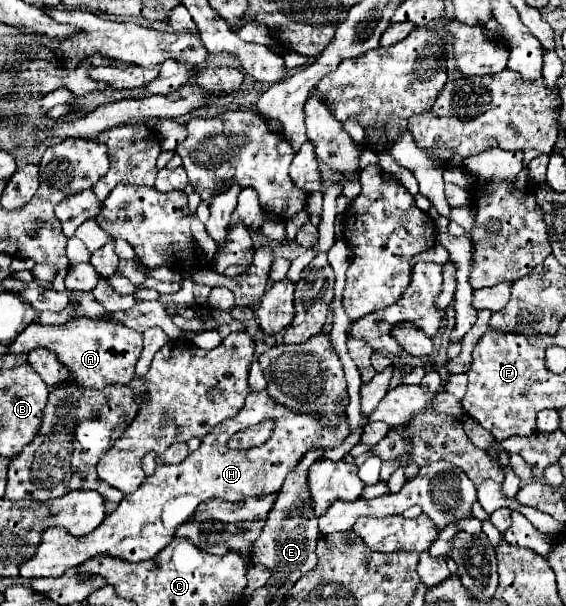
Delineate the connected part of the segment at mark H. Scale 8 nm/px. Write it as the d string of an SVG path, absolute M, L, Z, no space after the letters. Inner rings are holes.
M267 390L251 392L247 396L243 412L239 412L235 418L217 424L211 430L211 434L203 438L201 448L197 452L191 452L181 464L171 464L171 466L157 464L153 476L147 476L135 492L127 494L117 506L117 510L109 514L97 530L85 536L71 536L67 534L65 528L57 528L57 526L47 528L41 534L41 542L35 554L21 564L19 574L21 578L59 578L65 574L65 570L105 554L129 562L151 560L173 540L175 530L193 516L195 508L201 502L211 498L239 502L247 496L277 494L283 486L285 476L293 470L299 458L303 458L303 454L311 450L311 446L335 448L347 436L349 436L349 420L345 414L339 420L339 426L331 428L323 422L321 412L299 414L275 402L267 394ZM258 419L271 419L275 422L271 438L265 442L265 446L251 448L247 452L229 450L227 446L229 438L241 428L255 424Z

